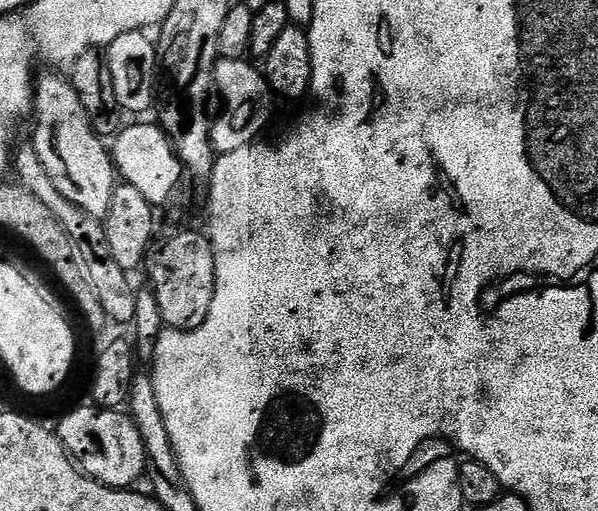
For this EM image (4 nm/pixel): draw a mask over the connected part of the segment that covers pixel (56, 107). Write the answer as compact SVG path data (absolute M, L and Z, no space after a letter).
M46 72L50 74L38 74L36 78L36 89L34 91L34 108L32 111L34 122L34 142L32 149L36 152L36 156L40 160L40 164L44 164L44 172L48 172L48 176L52 176L52 184L56 184L56 188L60 188L61 194L68 196L68 200L72 200L72 204L76 204L76 208L84 208L84 212L88 212L88 216L102 220L105 219L108 208L112 208L112 196L114 195L114 187L116 185L116 167L111 151L106 146L103 139L86 119L84 112L84 104L80 104L80 96L76 92L73 81L69 77L61 78L61 73Z

